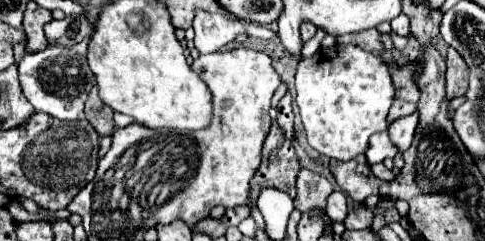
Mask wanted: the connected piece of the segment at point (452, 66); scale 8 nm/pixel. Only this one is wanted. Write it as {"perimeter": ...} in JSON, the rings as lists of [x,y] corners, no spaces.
{"perimeter":[[[449,48],[447,50],[447,98],[455,98],[455,96],[463,96],[467,90],[467,64],[463,62],[463,58]]]}

